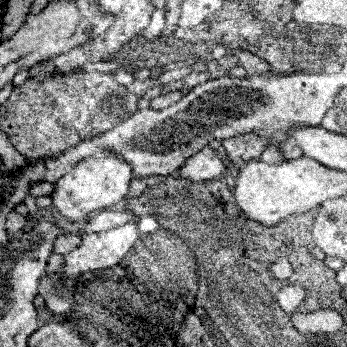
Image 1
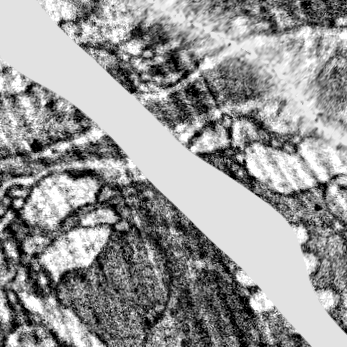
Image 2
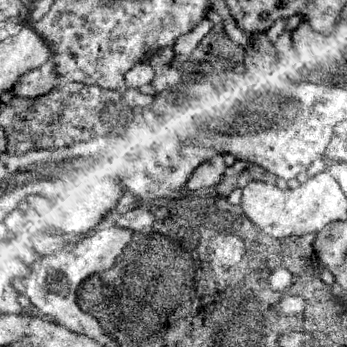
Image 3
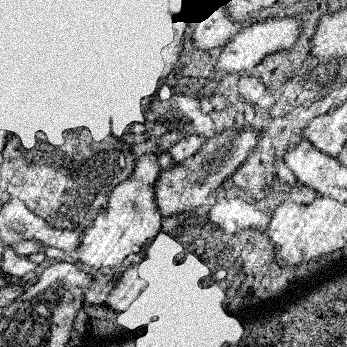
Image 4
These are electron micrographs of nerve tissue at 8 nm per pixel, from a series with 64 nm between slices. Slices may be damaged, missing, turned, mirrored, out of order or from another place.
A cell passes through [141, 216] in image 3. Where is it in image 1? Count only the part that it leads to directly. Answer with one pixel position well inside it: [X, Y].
[106, 220]

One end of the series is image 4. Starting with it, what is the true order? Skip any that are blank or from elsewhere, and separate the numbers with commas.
4, 1, 2, 3

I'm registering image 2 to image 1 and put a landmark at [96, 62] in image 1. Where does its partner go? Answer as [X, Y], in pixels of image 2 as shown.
[100, 39]

